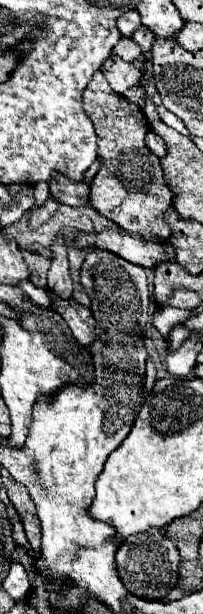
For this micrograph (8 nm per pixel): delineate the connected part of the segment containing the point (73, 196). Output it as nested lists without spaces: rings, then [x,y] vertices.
[[[55,173],[55,181],[49,181],[51,197],[59,197],[59,203],[81,207],[89,201],[89,185],[85,181],[67,181],[67,177],[59,177]]]

